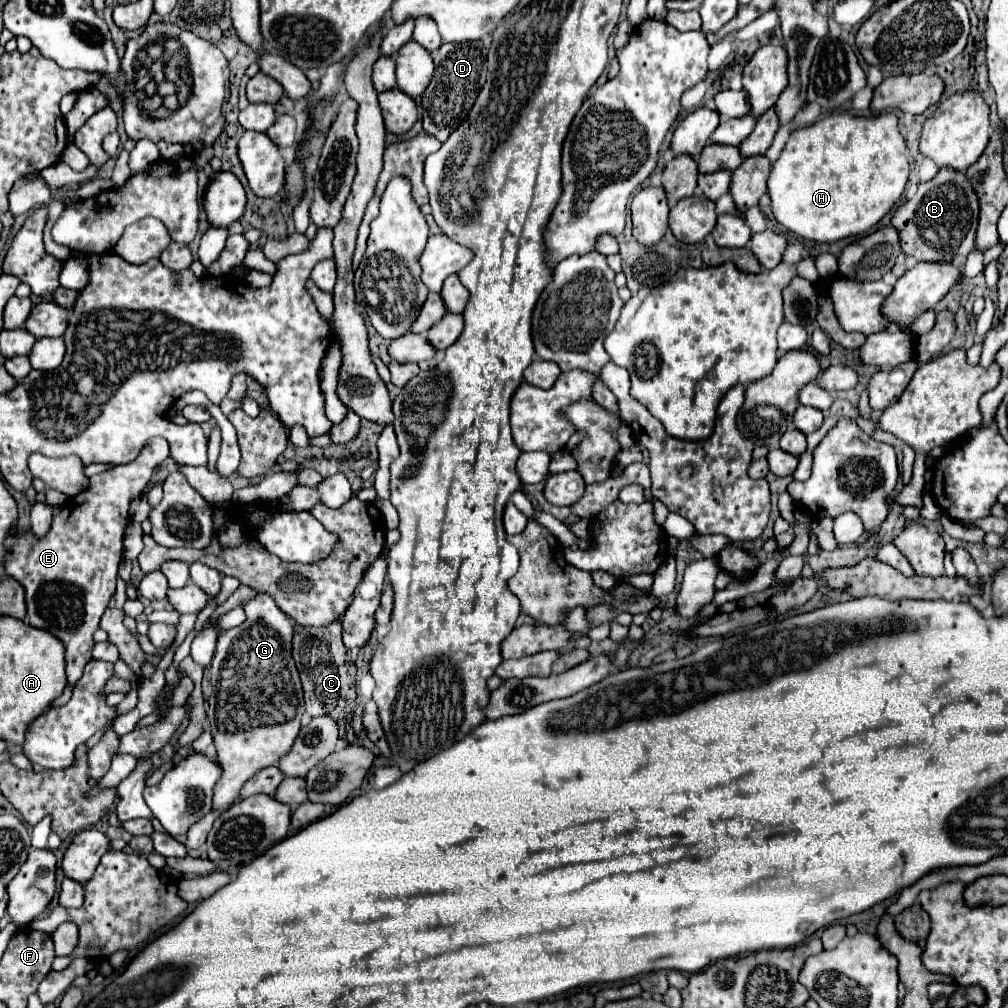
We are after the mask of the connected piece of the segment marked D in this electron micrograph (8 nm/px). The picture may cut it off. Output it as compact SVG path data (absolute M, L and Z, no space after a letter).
M481 40L475 42L455 42L455 44L441 44L439 50L433 54L435 74L423 92L423 128L431 136L445 142L449 134L463 122L469 108L473 106L479 90L483 88L487 76L487 48Z

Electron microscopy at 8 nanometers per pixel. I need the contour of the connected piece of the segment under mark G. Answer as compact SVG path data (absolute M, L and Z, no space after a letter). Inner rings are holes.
M261 594L249 600L245 606L247 620L231 630L225 630L217 640L217 652L211 662L211 696L209 696L209 710L207 718L211 724L213 744L217 750L217 762L223 770L215 794L213 794L213 808L225 812L229 810L241 794L243 784L255 776L259 770L273 766L285 756L301 728L301 714L305 710L303 690L299 682L299 674L291 656L291 636L293 636L293 622L287 618L269 594Z

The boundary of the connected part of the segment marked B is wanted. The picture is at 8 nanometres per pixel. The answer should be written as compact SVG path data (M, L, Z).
M941 168L939 174L919 184L917 194L897 206L891 224L899 230L901 248L907 256L927 262L951 262L963 266L969 250L975 246L975 232L979 224L979 198L969 178L961 170Z

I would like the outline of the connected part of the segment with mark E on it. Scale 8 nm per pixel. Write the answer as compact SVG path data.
M153 438L153 440L149 440L149 442L145 444L145 448L141 450L141 454L139 454L139 458L137 458L137 460L133 460L133 462L129 462L129 464L115 466L113 470L101 472L101 474L97 474L97 476L91 476L91 478L89 478L89 482L91 482L91 484L89 484L89 488L87 488L85 492L81 492L81 494L77 494L77 496L69 498L69 500L73 500L73 504L63 506L63 508L61 508L61 512L53 516L53 526L51 526L51 530L49 530L43 538L37 538L33 532L23 532L23 534L19 534L19 536L15 538L13 546L9 548L7 558L3 560L3 568L5 568L5 572L7 572L9 576L13 576L17 582L21 582L21 584L23 584L23 588L25 588L25 596L27 596L27 618L29 618L29 624L31 624L31 626L35 626L35 628L49 630L51 634L55 634L55 636L65 644L65 654L67 654L67 682L69 682L69 686L71 686L71 688L75 688L75 682L79 682L79 676L83 676L83 668L85 668L85 664L91 660L91 650L93 650L93 644L95 644L95 642L93 642L93 632L99 628L101 614L105 612L105 608L109 606L111 596L115 594L117 568L119 568L119 564L121 564L121 560L123 560L123 544L121 544L121 540L123 540L123 530L125 530L125 526L127 526L127 522L129 522L129 504L131 504L131 500L133 500L135 496L143 494L143 488L145 488L145 486L147 486L147 482L151 480L153 468L155 468L159 462L167 460L167 458L169 458L169 444L167 444L167 440L165 440L165 438Z

